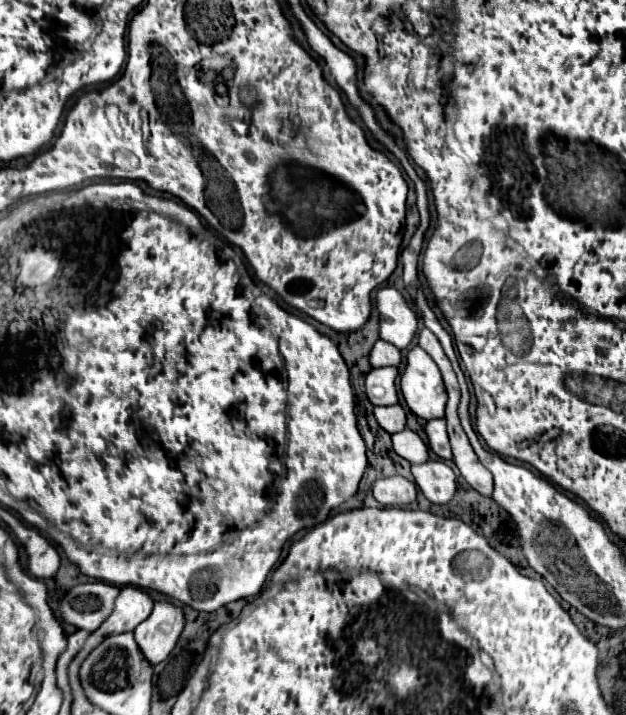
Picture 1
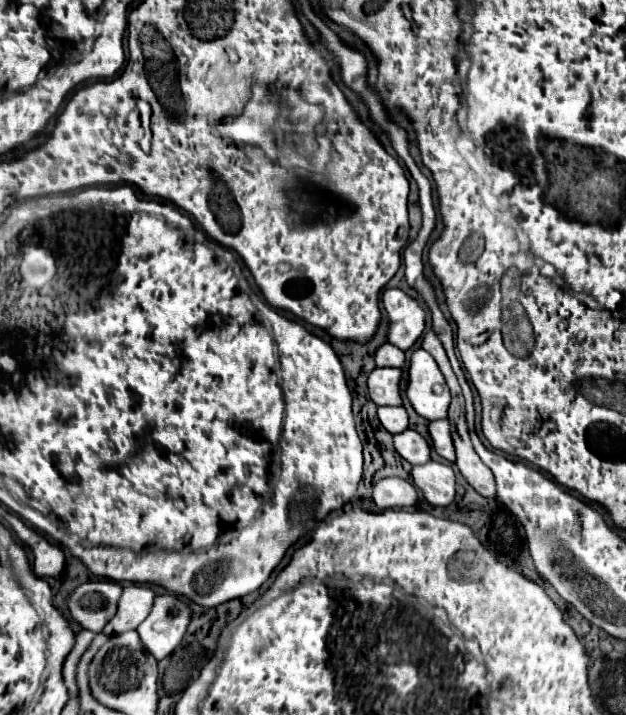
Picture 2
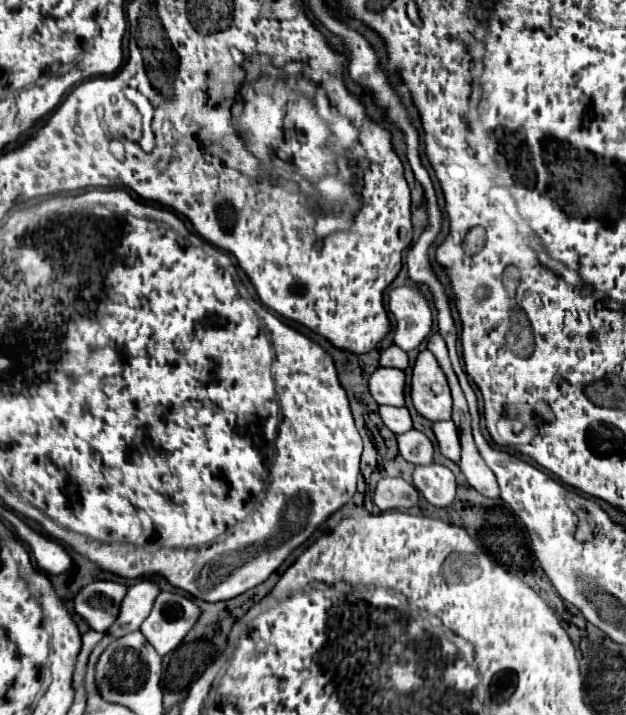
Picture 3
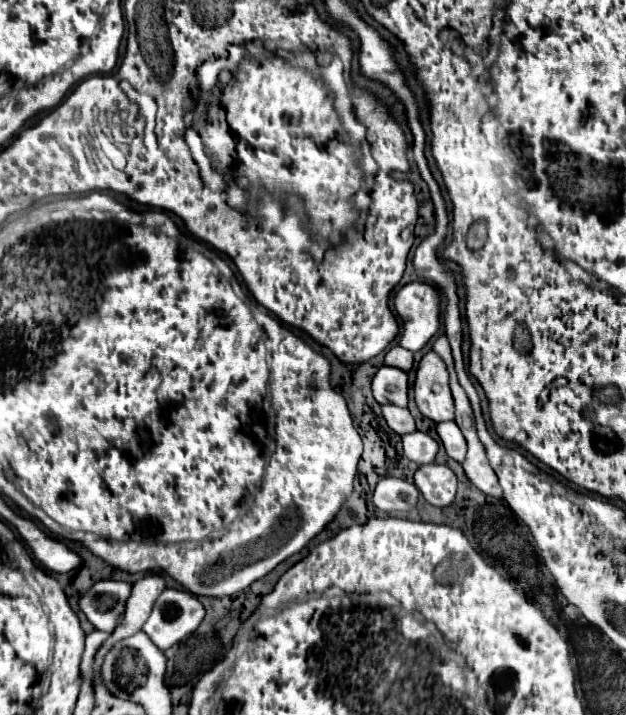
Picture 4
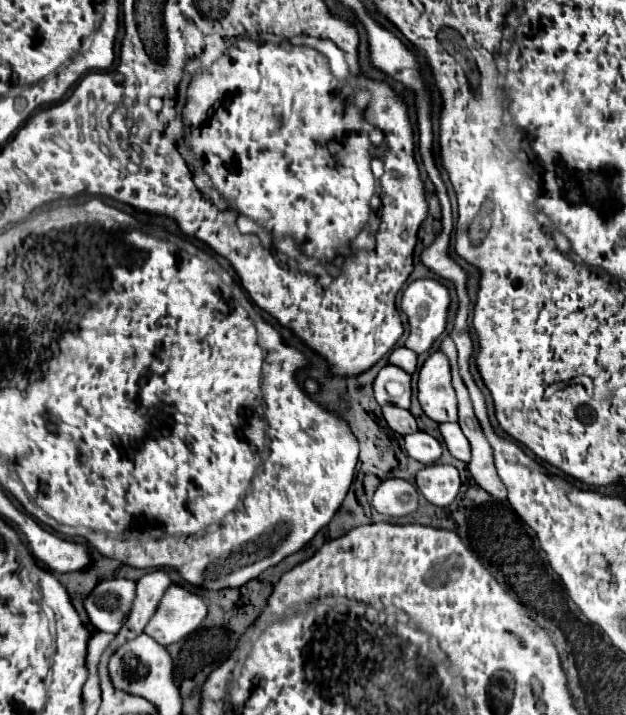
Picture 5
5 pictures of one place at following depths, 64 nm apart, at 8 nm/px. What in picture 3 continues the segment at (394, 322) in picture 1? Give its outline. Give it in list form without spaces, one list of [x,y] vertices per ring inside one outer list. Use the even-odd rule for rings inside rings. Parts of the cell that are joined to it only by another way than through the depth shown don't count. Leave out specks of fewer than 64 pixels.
[[[394,288],[388,294],[388,310],[396,318],[394,344],[402,350],[416,348],[432,326],[432,310],[426,298],[416,288]]]

